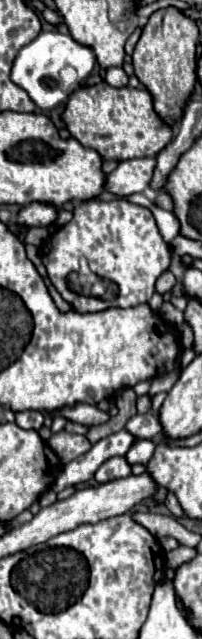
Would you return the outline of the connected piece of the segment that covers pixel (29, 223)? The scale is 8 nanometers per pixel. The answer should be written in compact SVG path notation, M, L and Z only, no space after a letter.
M32 202L26 204L20 212L18 212L18 224L26 226L26 228L34 228L34 226L50 226L58 220L58 208L54 204L46 204L46 202Z

